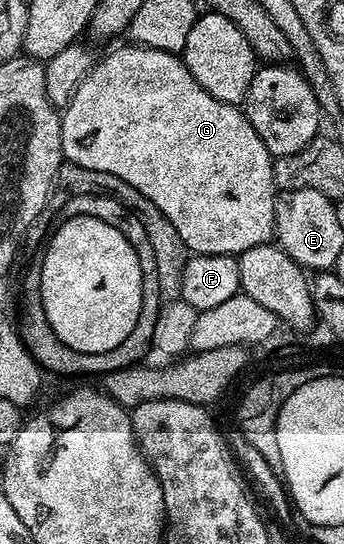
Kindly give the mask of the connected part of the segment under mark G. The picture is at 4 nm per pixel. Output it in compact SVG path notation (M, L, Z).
M127 44L121 49L114 50L113 53L106 54L101 61L99 58L93 64L91 73L86 75L86 79L82 79L78 91L74 91L74 99L70 99L68 106L63 109L60 126L64 159L78 163L78 167L90 167L90 171L110 171L110 175L118 175L118 179L126 179L126 183L130 183L134 191L142 191L142 195L146 195L146 199L150 199L150 203L154 203L154 207L158 207L158 211L162 211L162 215L166 215L166 219L174 223L178 235L182 235L182 243L186 243L186 247L193 254L239 255L250 251L250 247L269 244L276 231L278 190L272 174L274 158L262 143L258 131L254 131L247 116L237 106L227 105L214 99L214 95L210 95L210 91L206 91L198 83L198 79L194 79L194 75L190 75L190 71L177 54L158 51L145 45Z

